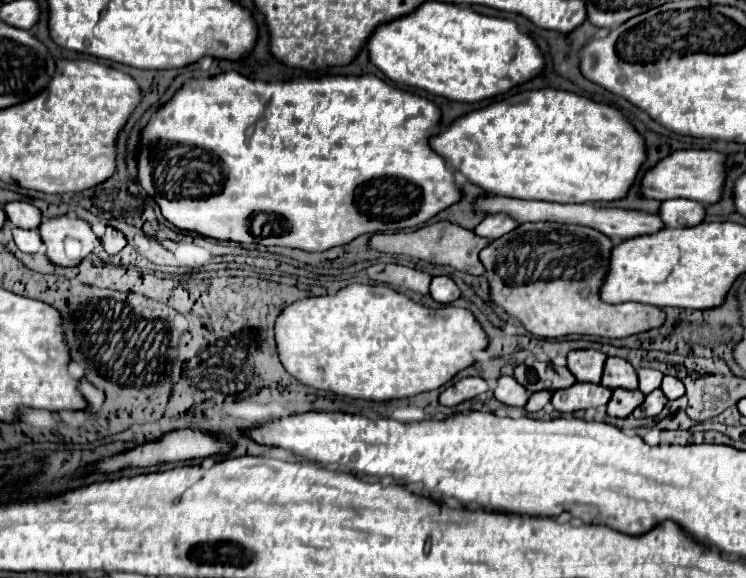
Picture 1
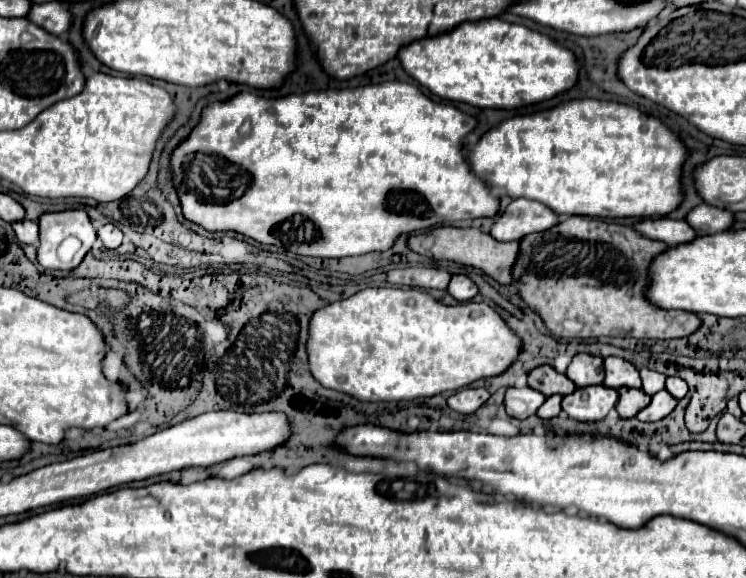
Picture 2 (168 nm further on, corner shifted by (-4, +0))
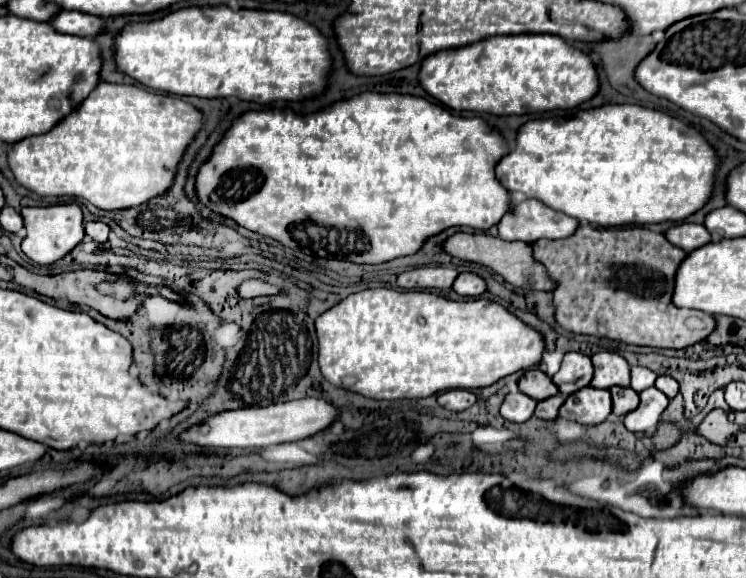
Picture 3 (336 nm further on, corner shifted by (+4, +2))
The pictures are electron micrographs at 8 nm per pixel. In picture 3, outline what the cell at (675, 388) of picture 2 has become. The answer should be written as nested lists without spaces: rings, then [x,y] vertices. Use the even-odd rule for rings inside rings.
[[[658,377],[656,379],[656,383],[654,383],[668,399],[674,399],[676,397],[676,393],[678,393],[678,383],[672,379],[672,377]]]

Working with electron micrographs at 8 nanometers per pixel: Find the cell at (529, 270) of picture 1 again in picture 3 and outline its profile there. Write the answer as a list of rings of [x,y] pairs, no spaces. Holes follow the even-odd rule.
[[[580,225],[580,229],[566,239],[540,239],[534,245],[534,257],[540,261],[550,277],[558,283],[554,289],[556,321],[572,333],[584,333],[594,337],[606,337],[628,345],[642,347],[666,347],[686,349],[704,341],[716,327],[716,317],[704,311],[680,309],[672,303],[676,271],[686,259],[686,253],[672,245],[662,233],[654,233],[646,227],[616,227],[616,229],[592,229]]]

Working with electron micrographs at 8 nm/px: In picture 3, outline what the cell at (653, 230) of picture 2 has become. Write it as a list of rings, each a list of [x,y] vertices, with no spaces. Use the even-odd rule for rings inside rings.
[[[680,223],[672,229],[668,229],[666,235],[668,235],[670,243],[684,249],[686,253],[692,253],[694,249],[700,249],[712,241],[708,229],[704,225],[696,225],[696,223]]]

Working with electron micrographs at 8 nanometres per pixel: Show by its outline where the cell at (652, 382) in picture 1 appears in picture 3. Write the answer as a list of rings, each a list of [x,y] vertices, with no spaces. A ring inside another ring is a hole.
[[[632,367],[632,383],[630,383],[630,387],[636,391],[636,393],[640,393],[640,391],[644,391],[646,387],[652,387],[654,385],[654,381],[656,381],[656,373],[654,371],[650,371],[650,369],[646,369],[646,367]]]

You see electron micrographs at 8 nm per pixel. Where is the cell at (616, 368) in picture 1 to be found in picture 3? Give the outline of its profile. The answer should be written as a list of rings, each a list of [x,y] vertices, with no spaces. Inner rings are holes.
[[[610,351],[596,353],[592,355],[592,365],[594,365],[594,379],[590,381],[590,387],[610,389],[614,385],[618,387],[630,385],[630,365],[618,353]]]

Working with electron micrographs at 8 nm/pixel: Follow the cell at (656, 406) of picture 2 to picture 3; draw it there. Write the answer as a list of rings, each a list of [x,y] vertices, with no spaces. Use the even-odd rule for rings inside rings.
[[[656,387],[644,389],[640,393],[640,405],[624,417],[626,429],[632,433],[646,433],[648,429],[652,429],[652,425],[656,425],[656,421],[660,421],[660,415],[666,405],[668,399],[662,391],[658,391]]]

